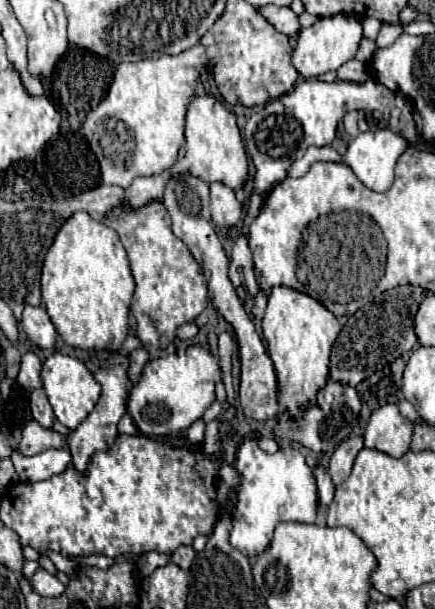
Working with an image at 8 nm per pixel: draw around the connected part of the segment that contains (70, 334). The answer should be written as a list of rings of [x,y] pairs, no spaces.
[[[75,213],[71,219],[67,219],[45,257],[41,273],[41,293],[53,325],[67,345],[87,351],[117,351],[123,345],[129,333],[129,309],[135,293],[135,281],[131,277],[131,265],[125,247],[111,227],[93,221],[87,213]]]

